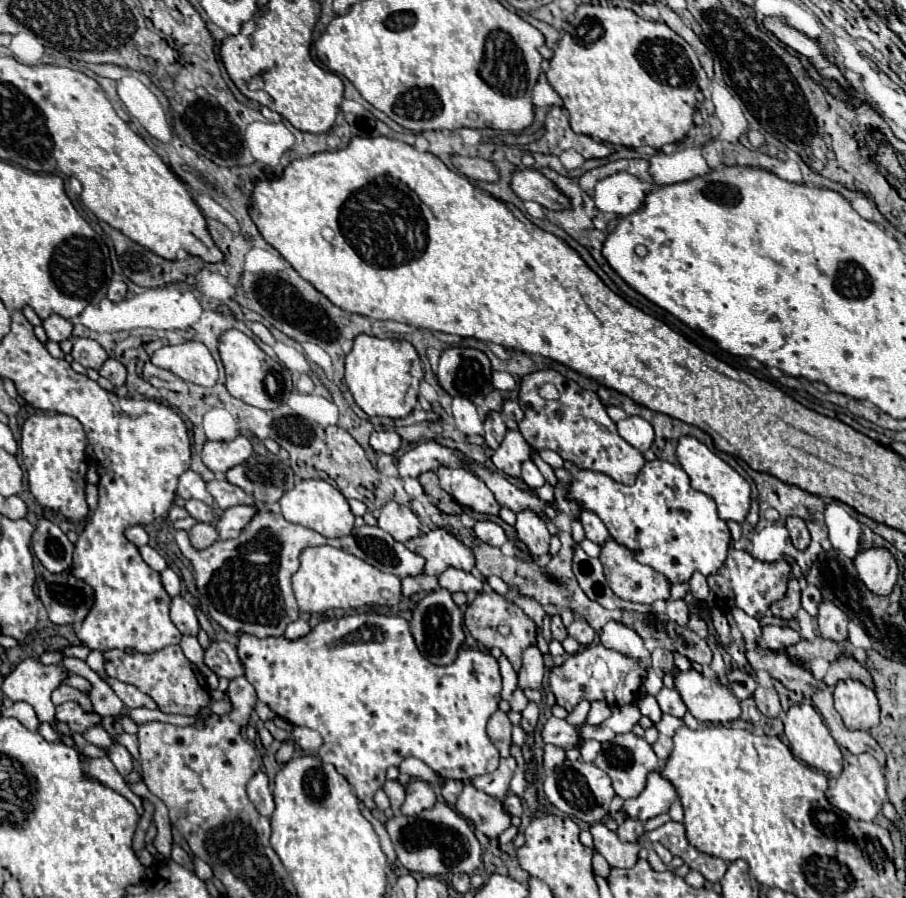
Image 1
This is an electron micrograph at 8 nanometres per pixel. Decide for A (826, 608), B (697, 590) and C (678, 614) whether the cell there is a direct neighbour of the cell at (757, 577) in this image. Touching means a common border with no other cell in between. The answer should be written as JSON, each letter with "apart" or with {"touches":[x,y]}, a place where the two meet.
{"A":"apart","B":{"touches":[708,586]},"C":"apart"}

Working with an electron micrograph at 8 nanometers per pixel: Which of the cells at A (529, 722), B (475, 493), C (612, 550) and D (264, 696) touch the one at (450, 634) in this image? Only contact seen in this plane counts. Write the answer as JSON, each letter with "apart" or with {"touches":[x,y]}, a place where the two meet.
{"A":"apart","B":"apart","C":"apart","D":{"touches":[425,657]}}

